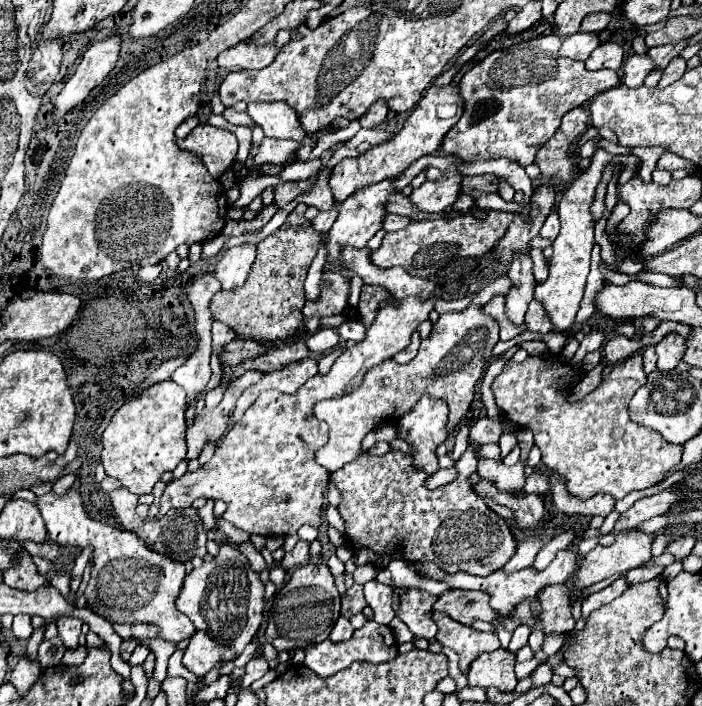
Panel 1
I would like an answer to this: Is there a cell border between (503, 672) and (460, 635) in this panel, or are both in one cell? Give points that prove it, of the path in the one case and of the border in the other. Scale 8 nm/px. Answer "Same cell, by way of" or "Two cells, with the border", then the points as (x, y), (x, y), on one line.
Two cells, with the border (467, 675), (470, 665), (479, 656), (481, 656), (481, 654), (486, 654), (487, 652), (494, 652), (495, 650), (502, 648)

